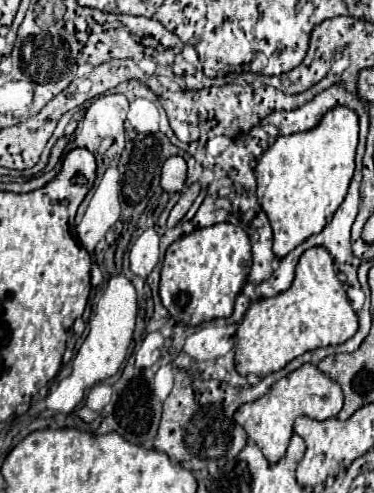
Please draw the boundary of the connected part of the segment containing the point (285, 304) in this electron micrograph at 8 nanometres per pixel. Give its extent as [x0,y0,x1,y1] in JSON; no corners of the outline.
[236,248,358,378]

